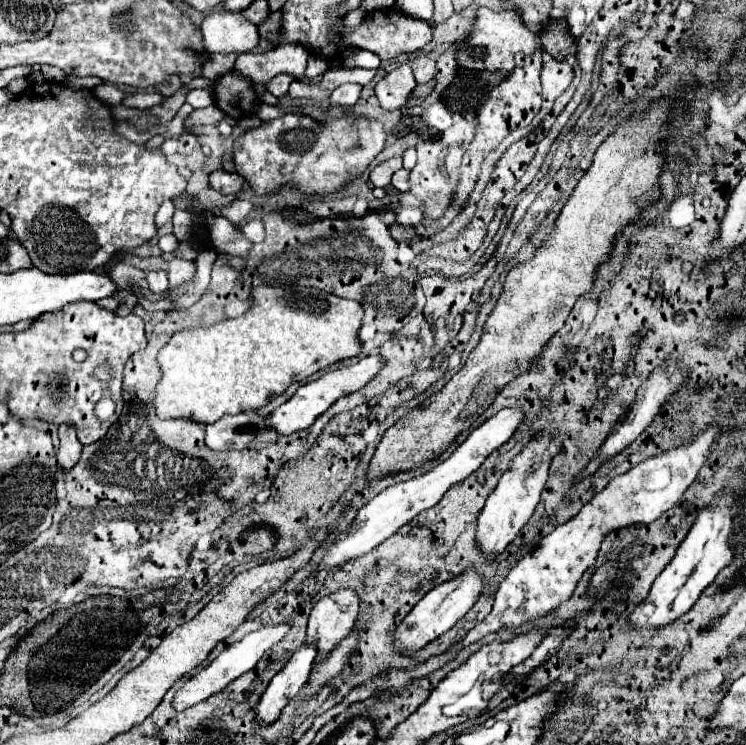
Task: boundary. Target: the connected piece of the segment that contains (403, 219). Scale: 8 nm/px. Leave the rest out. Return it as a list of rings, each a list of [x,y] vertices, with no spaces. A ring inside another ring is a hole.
[[[406,207],[406,209],[402,209],[398,213],[396,219],[398,219],[398,223],[404,223],[404,225],[414,227],[414,225],[422,223],[422,211],[420,209],[414,209],[414,207]]]

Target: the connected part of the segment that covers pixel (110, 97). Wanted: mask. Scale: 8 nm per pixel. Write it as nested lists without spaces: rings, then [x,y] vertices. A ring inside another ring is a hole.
[[[108,83],[96,87],[94,93],[96,93],[96,97],[98,97],[100,101],[104,101],[104,103],[108,103],[108,105],[120,105],[120,103],[124,101],[124,97],[126,97],[124,91],[120,91],[118,87],[108,85]]]

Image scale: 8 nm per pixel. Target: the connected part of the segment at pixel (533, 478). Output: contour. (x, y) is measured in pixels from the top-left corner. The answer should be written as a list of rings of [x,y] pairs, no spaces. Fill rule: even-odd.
[[[546,429],[542,437],[530,441],[524,445],[522,453],[516,455],[512,469],[506,471],[494,489],[494,493],[488,497],[480,517],[478,517],[478,527],[476,527],[476,543],[480,545],[480,553],[486,553],[486,557],[498,557],[520,533],[520,529],[528,523],[532,517],[540,493],[544,489],[546,477],[548,477],[548,467],[552,457],[560,451],[560,437],[554,437],[552,429]]]

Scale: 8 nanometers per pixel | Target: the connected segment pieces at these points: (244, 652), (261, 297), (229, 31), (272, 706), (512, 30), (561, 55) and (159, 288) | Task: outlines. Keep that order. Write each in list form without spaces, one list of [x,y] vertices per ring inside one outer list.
[[[280,623],[280,625],[274,625],[274,627],[262,627],[262,629],[254,631],[254,633],[244,635],[240,641],[226,645],[226,649],[224,649],[208,667],[204,667],[204,669],[198,671],[196,675],[192,675],[192,677],[186,681],[186,685],[184,685],[182,689],[178,689],[178,693],[176,693],[174,699],[172,699],[172,709],[174,709],[174,711],[184,711],[184,709],[188,709],[188,707],[192,707],[192,705],[196,705],[196,703],[208,699],[210,695],[222,691],[230,681],[234,681],[234,679],[240,677],[242,673],[250,671],[250,669],[260,661],[260,657],[262,657],[274,643],[278,643],[288,631],[290,631],[290,625],[286,625],[286,623]]]
[[[256,287],[252,291],[252,305],[242,317],[226,319],[206,329],[180,331],[160,351],[158,363],[164,377],[154,397],[156,413],[160,419],[184,417],[196,423],[212,423],[222,415],[234,415],[250,409],[256,411],[268,405],[272,397],[282,395],[290,383],[302,381],[320,369],[328,369],[340,361],[356,357],[362,349],[358,339],[362,317],[364,309],[358,301],[342,299],[320,289]]]
[[[212,11],[200,25],[208,53],[250,53],[258,41],[258,27],[232,11]]]
[[[302,645],[282,671],[274,675],[266,691],[262,693],[256,707],[256,723],[270,725],[280,719],[282,709],[298,695],[298,691],[308,683],[312,671],[312,661],[316,657],[314,645]]]
[[[482,7],[478,9],[478,17],[474,19],[474,29],[470,37],[458,51],[458,63],[464,69],[476,69],[476,71],[512,71],[516,53],[532,55],[534,51],[536,51],[536,33],[526,29],[522,15],[518,11],[508,9],[494,13]]]
[[[552,19],[540,31],[542,49],[556,59],[566,59],[568,55],[576,55],[576,41],[570,35],[568,23],[564,19]]]
[[[158,269],[158,271],[150,271],[148,273],[148,285],[154,293],[162,293],[168,289],[168,273]]]

